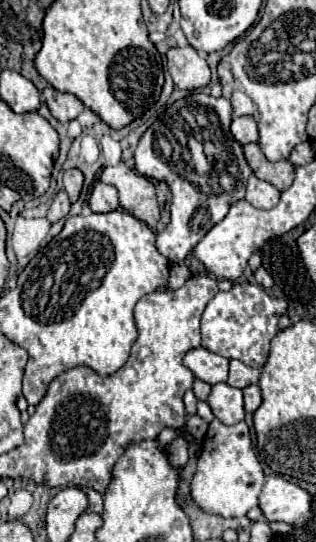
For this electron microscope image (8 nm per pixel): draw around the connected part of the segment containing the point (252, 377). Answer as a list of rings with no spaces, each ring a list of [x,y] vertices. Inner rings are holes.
[[[236,359],[230,361],[230,375],[228,375],[228,385],[232,387],[248,387],[248,385],[256,385],[260,381],[260,369],[254,369],[254,367],[248,367]]]

